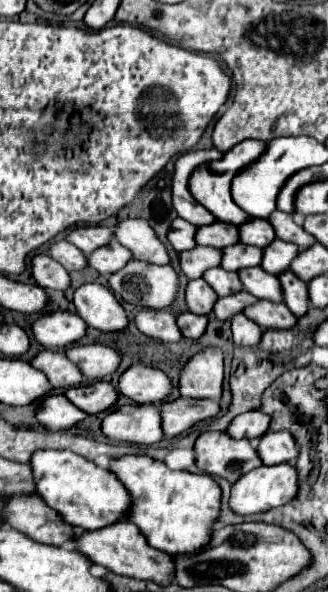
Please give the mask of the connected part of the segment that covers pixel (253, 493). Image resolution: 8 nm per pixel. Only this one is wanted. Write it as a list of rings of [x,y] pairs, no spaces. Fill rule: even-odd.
[[[276,464],[276,466],[262,466],[256,468],[254,472],[248,472],[242,476],[234,486],[230,494],[230,508],[236,514],[258,514],[258,512],[268,512],[272,508],[284,506],[290,500],[294,500],[298,494],[298,472],[292,464]]]

